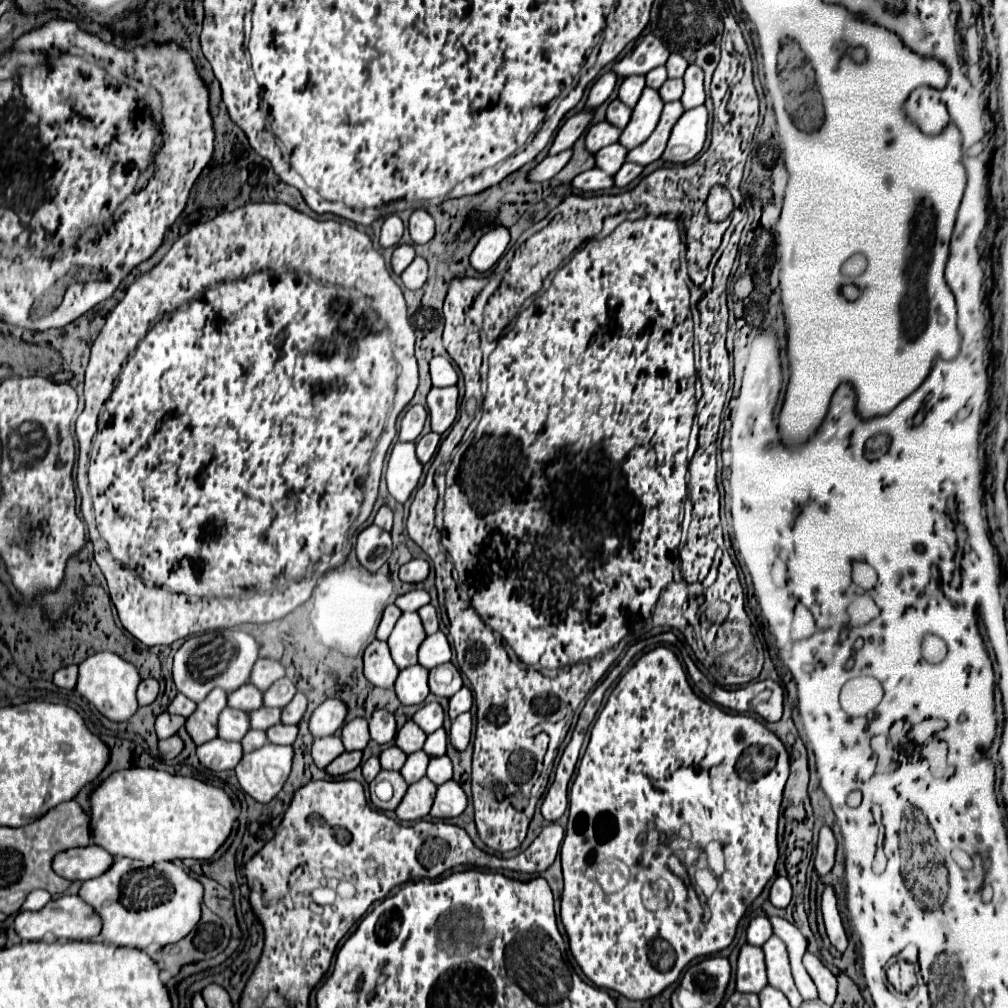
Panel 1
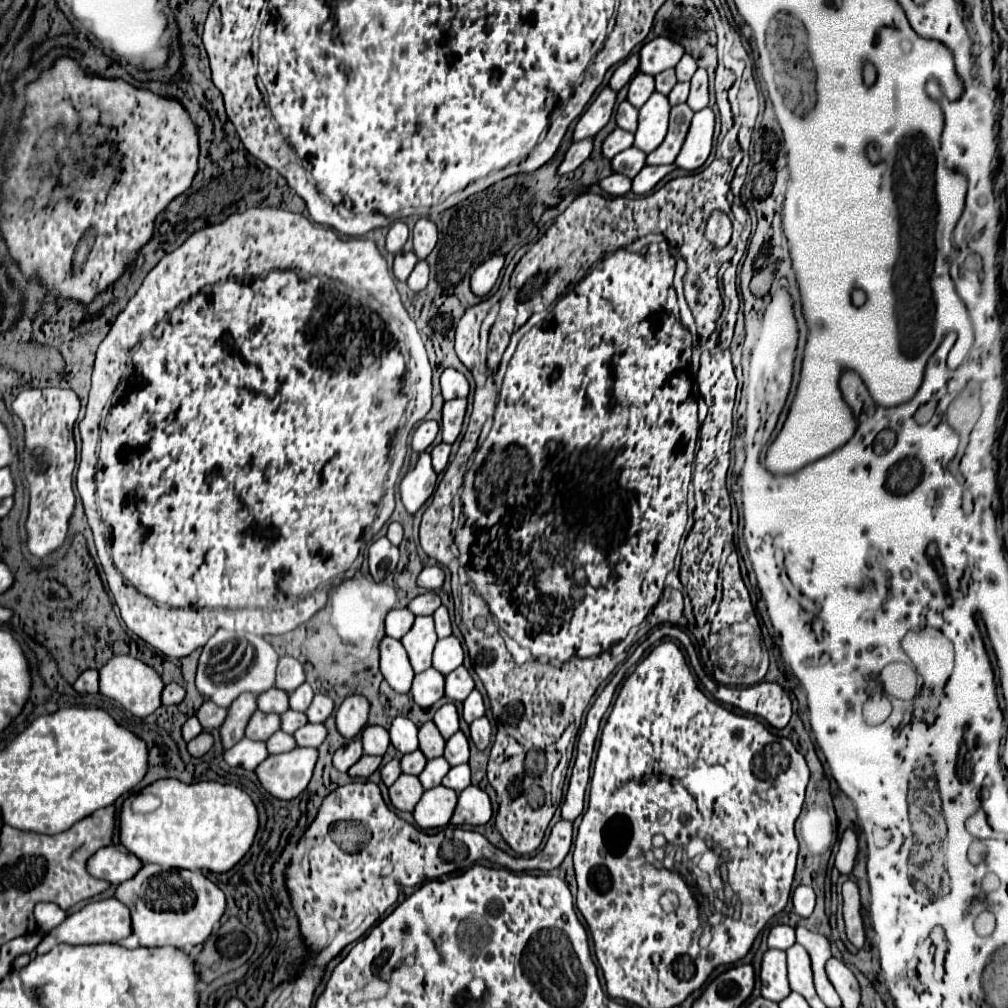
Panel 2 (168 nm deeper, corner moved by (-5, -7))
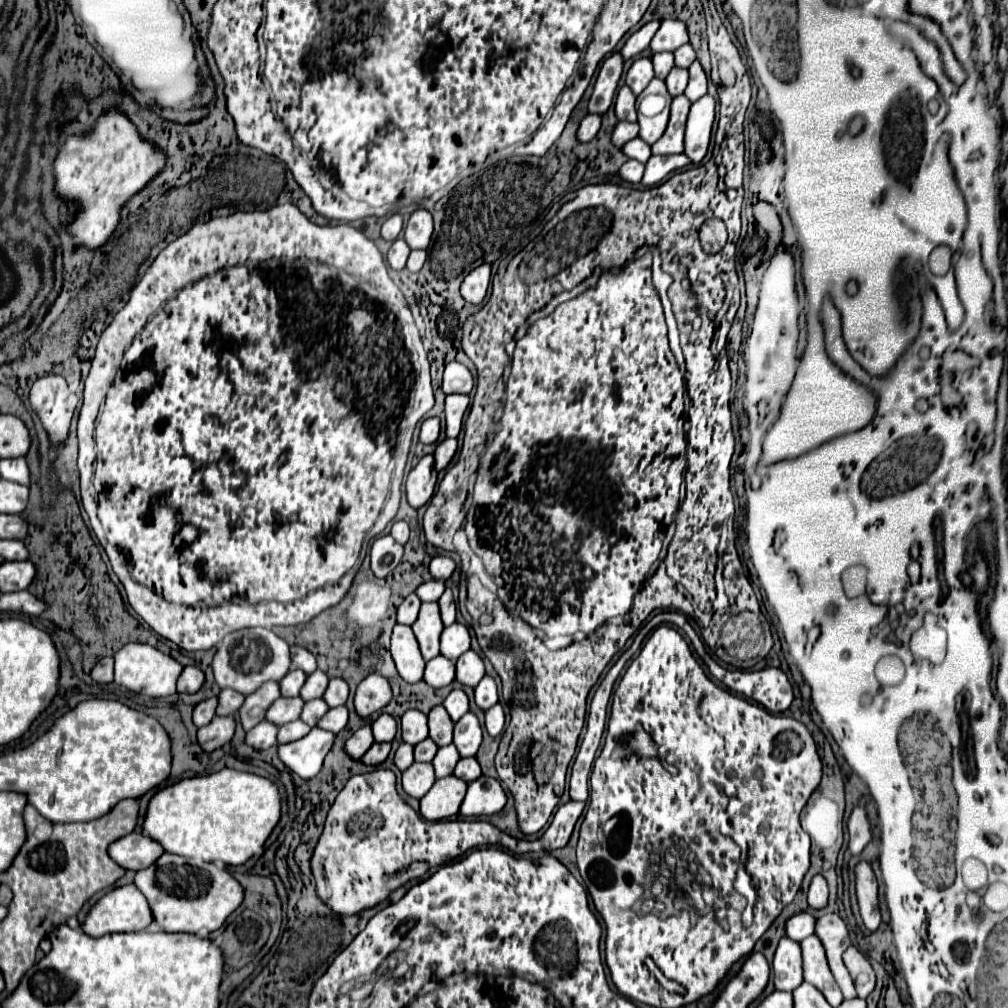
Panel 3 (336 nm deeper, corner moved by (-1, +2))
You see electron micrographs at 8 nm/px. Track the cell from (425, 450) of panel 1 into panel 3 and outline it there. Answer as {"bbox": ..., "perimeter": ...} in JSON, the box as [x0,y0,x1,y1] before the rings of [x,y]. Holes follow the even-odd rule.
{"bbox":[435,438,457,470],"perimeter":[[[445,438],[443,442],[437,444],[437,450],[435,450],[435,468],[437,470],[443,470],[451,464],[453,456],[457,452],[457,440],[453,438]]]}

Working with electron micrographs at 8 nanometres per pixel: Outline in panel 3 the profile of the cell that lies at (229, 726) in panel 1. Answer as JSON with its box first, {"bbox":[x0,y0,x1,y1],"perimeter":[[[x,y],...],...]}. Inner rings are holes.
{"bbox":[267,696,305,726],"perimeter":[[[295,696],[295,698],[279,698],[267,710],[267,720],[277,722],[277,726],[289,724],[293,720],[299,720],[303,706],[305,706],[305,700],[301,696]]]}

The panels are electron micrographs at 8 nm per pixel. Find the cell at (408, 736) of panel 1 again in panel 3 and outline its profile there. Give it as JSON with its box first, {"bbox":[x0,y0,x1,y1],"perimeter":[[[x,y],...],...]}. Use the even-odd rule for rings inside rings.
{"bbox":[429,706,455,746],"perimeter":[[[435,706],[429,712],[429,736],[439,746],[447,746],[453,742],[453,726],[455,724],[443,706]]]}

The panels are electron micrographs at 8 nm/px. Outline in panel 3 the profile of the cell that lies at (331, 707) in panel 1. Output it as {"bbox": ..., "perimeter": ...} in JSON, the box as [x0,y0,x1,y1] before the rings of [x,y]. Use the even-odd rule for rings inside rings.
{"bbox":[355,674,393,718],"perimeter":[[[369,674],[355,692],[355,708],[359,712],[359,716],[367,718],[373,712],[383,710],[393,698],[391,692],[391,682],[387,678],[383,678],[381,674]]]}

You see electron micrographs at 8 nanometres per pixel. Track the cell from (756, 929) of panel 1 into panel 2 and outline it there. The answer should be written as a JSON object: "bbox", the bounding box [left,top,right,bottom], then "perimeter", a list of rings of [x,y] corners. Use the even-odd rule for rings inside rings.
{"bbox":[767,925,795,949],"perimeter":[[[775,925],[767,935],[767,947],[771,949],[789,949],[795,943],[793,927],[789,925]]]}

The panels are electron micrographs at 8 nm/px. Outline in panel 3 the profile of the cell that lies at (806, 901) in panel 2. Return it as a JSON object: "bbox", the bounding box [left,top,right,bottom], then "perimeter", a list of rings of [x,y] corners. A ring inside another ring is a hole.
{"bbox":[807,876,829,908],"perimeter":[[[823,876],[813,878],[813,882],[809,886],[809,892],[807,892],[807,898],[809,898],[811,908],[825,908],[827,906],[829,888],[827,888],[827,880]]]}

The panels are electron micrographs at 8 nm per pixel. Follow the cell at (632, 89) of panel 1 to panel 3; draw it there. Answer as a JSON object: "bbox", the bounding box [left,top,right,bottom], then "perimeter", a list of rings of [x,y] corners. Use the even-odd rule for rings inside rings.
{"bbox":[625,56,653,96],"perimeter":[[[647,56],[637,58],[631,64],[629,72],[627,72],[627,78],[625,78],[627,86],[633,90],[635,96],[639,96],[647,88],[647,84],[651,80],[653,80],[653,64],[651,64],[651,58],[647,58]]]}

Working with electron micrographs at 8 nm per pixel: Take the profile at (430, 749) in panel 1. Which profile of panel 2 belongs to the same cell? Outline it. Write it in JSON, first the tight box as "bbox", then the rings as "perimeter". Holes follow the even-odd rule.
{"bbox":[443,731,469,767],"perimeter":[[[457,731],[447,743],[445,743],[445,751],[443,751],[443,757],[447,759],[447,763],[453,767],[453,765],[461,765],[461,763],[467,763],[469,759],[469,739]]]}

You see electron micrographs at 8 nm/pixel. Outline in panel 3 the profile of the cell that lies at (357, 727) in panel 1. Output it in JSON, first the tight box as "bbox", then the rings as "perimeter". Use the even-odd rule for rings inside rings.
{"bbox":[371,714,397,742],"perimeter":[[[381,714],[371,726],[375,742],[391,742],[397,734],[397,720],[391,714]]]}

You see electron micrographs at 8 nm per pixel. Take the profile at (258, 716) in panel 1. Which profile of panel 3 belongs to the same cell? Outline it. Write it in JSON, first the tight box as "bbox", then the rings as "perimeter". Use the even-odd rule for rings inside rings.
{"bbox":[301,698,329,726],"perimeter":[[[323,698],[311,700],[311,702],[305,704],[305,710],[303,710],[303,714],[301,714],[301,720],[307,722],[309,726],[315,726],[315,724],[319,722],[319,718],[321,718],[327,710],[329,710],[329,704],[327,704]]]}

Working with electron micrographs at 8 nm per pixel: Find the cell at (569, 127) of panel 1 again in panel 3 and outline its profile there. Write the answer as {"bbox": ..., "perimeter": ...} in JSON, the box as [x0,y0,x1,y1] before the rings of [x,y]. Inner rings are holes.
{"bbox":[589,52,623,114],"perimeter":[[[613,52],[599,70],[599,76],[589,100],[589,112],[599,112],[599,114],[607,112],[607,108],[613,102],[621,74],[623,74],[623,56],[619,52]]]}

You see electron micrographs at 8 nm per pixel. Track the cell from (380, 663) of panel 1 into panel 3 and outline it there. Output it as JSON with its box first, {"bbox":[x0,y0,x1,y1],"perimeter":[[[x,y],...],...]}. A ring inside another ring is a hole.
{"bbox":[391,624,425,684],"perimeter":[[[403,624],[395,626],[393,636],[391,636],[391,654],[403,680],[411,684],[423,680],[425,660],[421,656],[419,644],[411,626],[403,626]]]}

